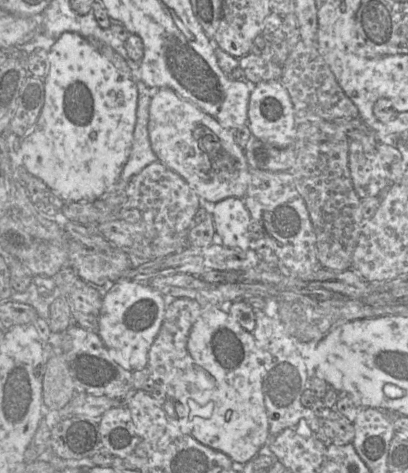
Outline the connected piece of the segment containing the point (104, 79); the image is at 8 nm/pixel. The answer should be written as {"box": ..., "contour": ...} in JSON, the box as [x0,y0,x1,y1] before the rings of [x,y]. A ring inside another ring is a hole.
{"box":[21,32,137,202],"contour":[[[75,32],[59,36],[48,52],[48,62],[43,107],[30,131],[21,137],[23,164],[64,202],[92,202],[119,181],[129,157],[137,86]]]}

